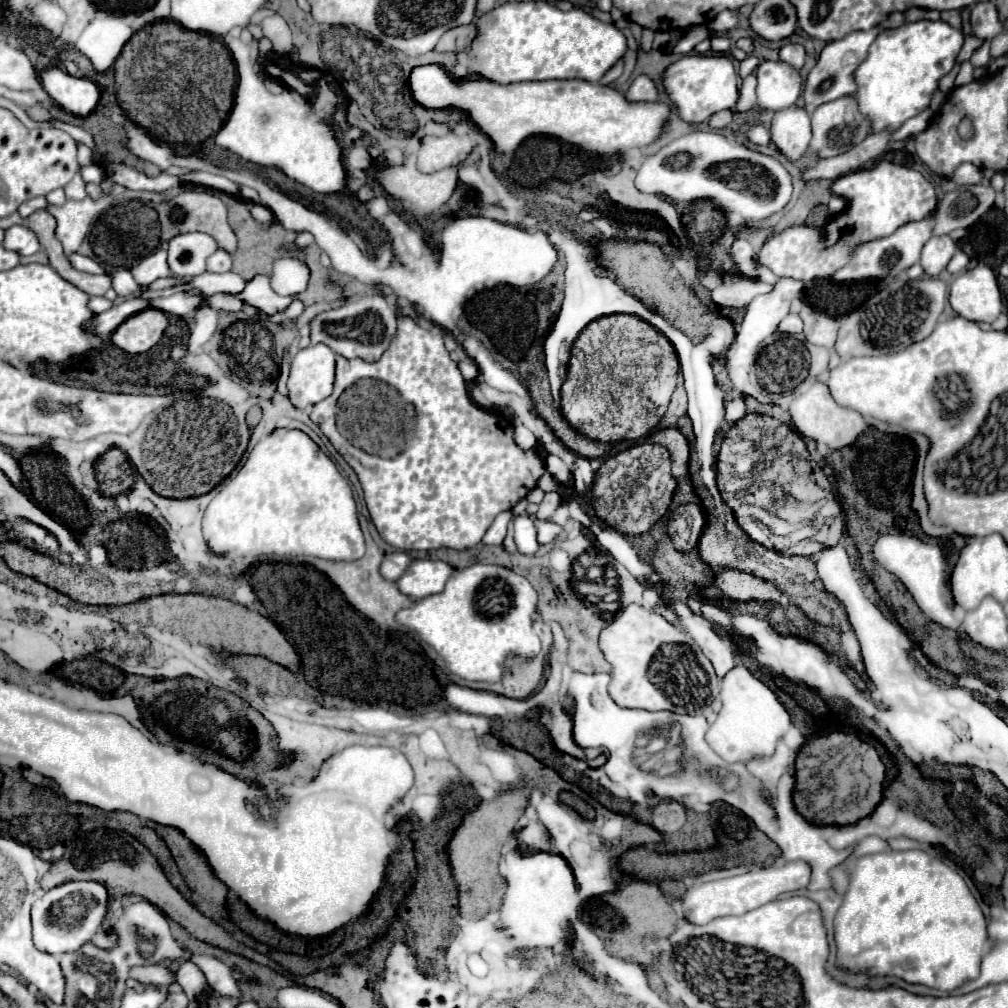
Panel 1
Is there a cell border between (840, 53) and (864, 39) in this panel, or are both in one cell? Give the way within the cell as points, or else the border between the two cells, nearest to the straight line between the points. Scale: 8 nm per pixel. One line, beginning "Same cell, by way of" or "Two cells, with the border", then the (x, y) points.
Same cell, by way of (842, 50)

